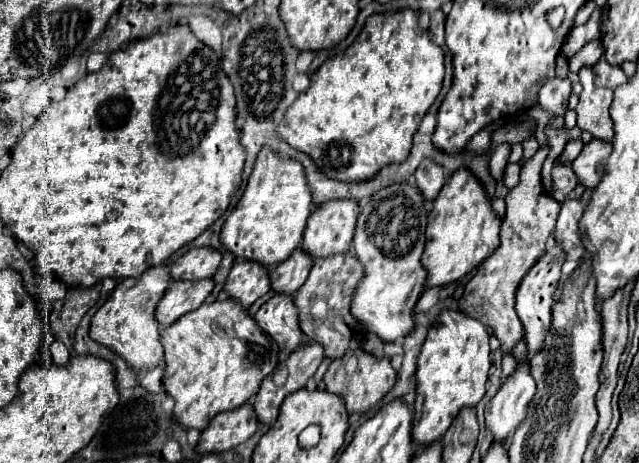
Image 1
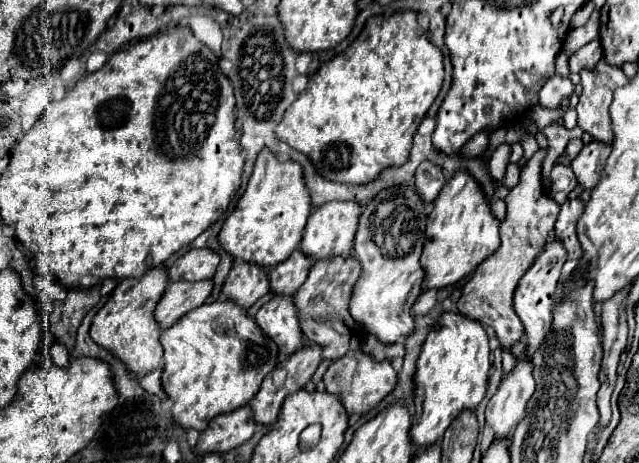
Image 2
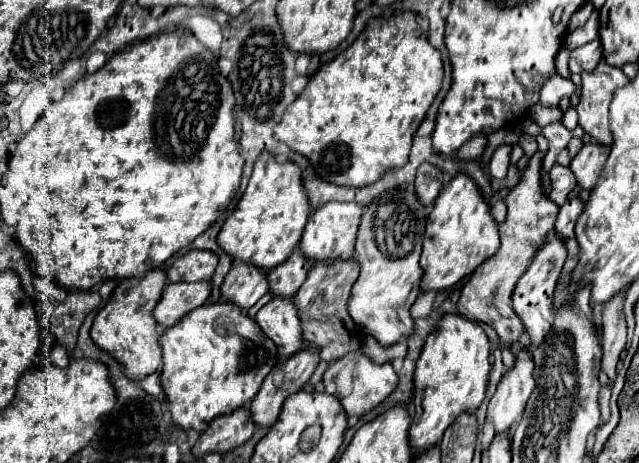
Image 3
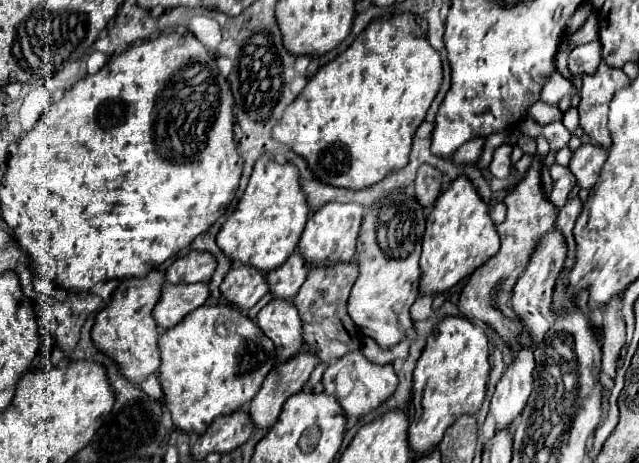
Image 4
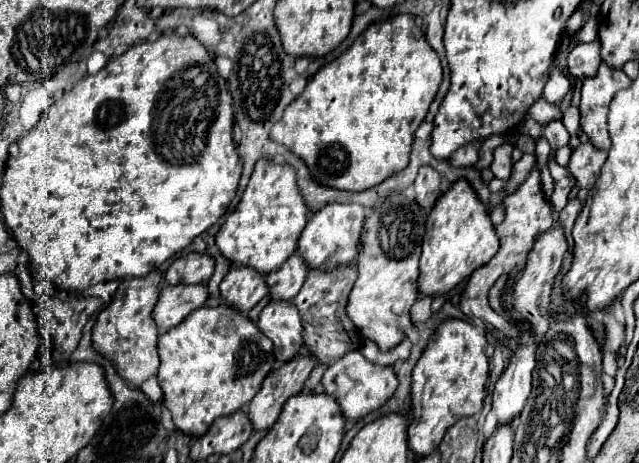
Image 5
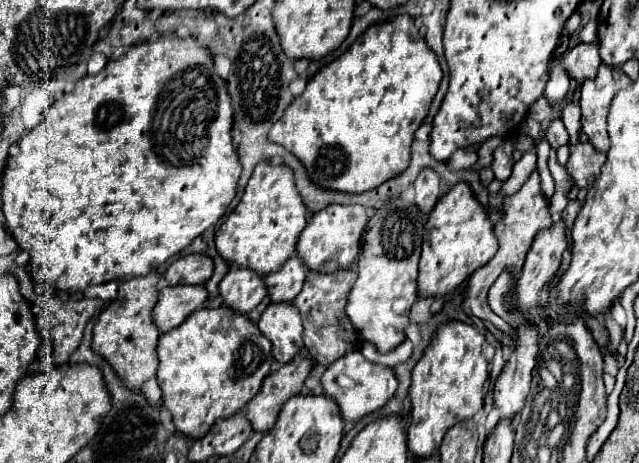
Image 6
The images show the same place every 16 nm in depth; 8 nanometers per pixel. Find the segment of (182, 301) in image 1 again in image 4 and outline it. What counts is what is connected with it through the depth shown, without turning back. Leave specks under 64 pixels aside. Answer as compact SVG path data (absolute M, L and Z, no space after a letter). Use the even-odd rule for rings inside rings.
M208 282L166 284L154 308L154 320L160 326L160 330L168 330L176 326L188 312L202 306L208 296L210 296Z

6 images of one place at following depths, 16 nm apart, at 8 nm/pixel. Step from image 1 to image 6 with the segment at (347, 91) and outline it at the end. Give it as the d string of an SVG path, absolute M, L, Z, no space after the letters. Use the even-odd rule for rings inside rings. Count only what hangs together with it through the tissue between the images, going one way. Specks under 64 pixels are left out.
M400 14L390 22L372 24L340 58L316 72L308 80L306 90L294 98L284 116L272 126L270 140L294 152L308 168L314 184L344 192L372 190L408 166L414 132L424 122L440 80L442 68L436 52L418 36L414 18Z

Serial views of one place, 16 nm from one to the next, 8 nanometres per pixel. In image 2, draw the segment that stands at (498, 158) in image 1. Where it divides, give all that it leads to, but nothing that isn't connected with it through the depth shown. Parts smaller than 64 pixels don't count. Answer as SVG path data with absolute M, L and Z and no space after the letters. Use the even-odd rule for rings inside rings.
M500 144L494 150L494 154L492 154L490 162L488 162L488 170L490 170L492 178L496 178L496 180L504 178L506 166L508 166L508 158L510 158L510 144Z

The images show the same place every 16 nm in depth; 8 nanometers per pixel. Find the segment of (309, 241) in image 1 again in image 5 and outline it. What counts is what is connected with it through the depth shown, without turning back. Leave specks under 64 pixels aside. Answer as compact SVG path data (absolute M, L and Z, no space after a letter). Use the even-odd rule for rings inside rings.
M326 204L308 220L298 240L298 254L310 268L334 268L336 264L352 264L356 258L356 244L364 216L366 210L360 204Z

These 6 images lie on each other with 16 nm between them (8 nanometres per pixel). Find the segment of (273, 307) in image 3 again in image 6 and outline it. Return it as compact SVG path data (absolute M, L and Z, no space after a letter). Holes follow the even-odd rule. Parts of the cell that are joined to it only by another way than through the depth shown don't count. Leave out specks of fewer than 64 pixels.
M270 302L258 320L258 328L272 342L272 354L280 364L300 354L304 346L302 320L292 302Z

